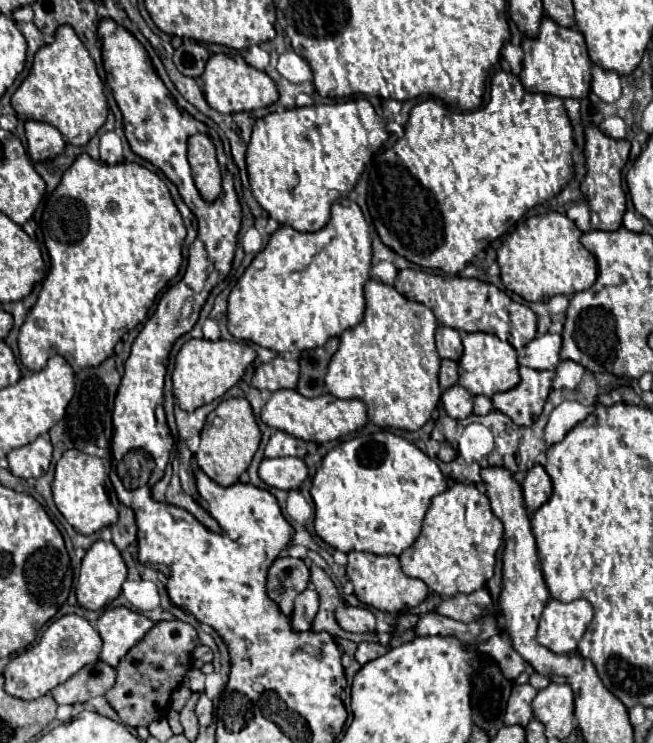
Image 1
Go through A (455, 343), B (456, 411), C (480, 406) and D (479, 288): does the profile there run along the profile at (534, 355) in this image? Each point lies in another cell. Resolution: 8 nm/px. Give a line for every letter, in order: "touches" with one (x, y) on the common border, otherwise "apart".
A: apart
B: apart
C: apart
D: touches (528, 342)

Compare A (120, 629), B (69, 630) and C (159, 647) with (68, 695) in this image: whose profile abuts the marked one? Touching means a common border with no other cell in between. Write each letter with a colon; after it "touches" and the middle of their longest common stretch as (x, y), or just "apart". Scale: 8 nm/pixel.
A: touches (107, 664)
B: touches (73, 675)
C: touches (114, 682)

